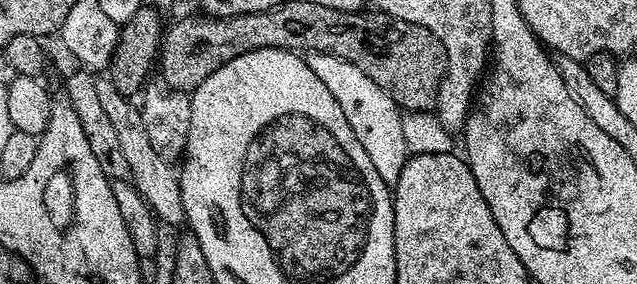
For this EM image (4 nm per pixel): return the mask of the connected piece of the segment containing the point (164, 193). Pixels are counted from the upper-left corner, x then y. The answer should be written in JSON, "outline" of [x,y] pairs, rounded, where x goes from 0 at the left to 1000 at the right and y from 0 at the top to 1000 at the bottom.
{"outline":[[[152,271],[151,306],[154,310],[154,356],[166,391],[166,412],[179,437],[179,465],[185,465],[185,496],[192,535],[198,546],[198,577],[204,577],[204,630],[214,673],[229,704],[229,718],[239,736],[239,750],[259,799],[289,796],[289,722],[283,687],[283,630],[272,574],[254,563],[242,518],[235,511],[235,489],[229,451],[223,437],[223,408],[212,370],[206,373],[203,349],[168,271]]]}

